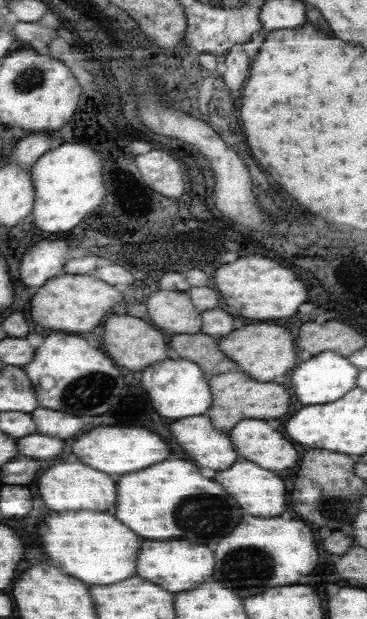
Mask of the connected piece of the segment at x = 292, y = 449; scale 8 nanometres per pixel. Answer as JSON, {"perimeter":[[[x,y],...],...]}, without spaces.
{"perimeter":[[[243,419],[229,435],[249,461],[263,463],[263,467],[271,467],[271,471],[295,467],[299,461],[297,447],[281,431],[261,419]]]}

